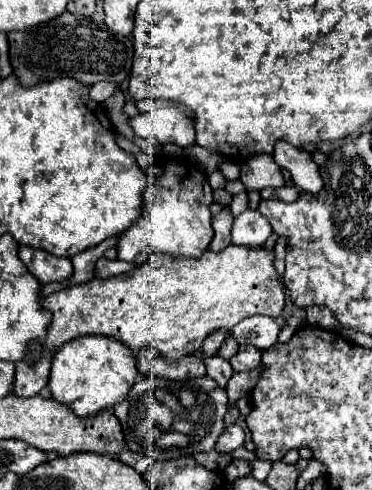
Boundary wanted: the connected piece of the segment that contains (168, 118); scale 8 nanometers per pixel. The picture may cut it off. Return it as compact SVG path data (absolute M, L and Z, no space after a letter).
M176 107L156 109L130 117L130 127L140 137L154 137L160 143L176 143L178 147L194 145L192 121Z

